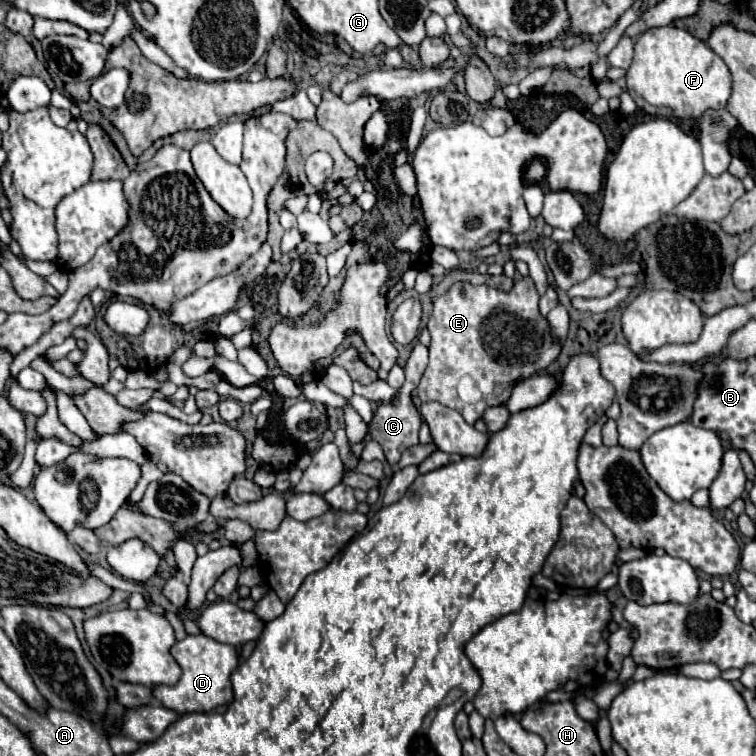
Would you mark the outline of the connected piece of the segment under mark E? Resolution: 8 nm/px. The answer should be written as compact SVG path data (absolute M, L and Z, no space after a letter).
M524 276L514 282L512 290L504 292L488 284L474 286L470 282L454 282L450 290L434 300L434 312L428 320L428 330L432 336L430 342L430 362L422 380L418 384L418 396L422 402L440 402L448 408L454 408L462 414L468 424L474 424L482 418L482 412L488 406L504 404L510 396L514 382L530 378L540 370L548 368L560 354L562 344L556 338L546 316L538 308L540 294L530 276Z

